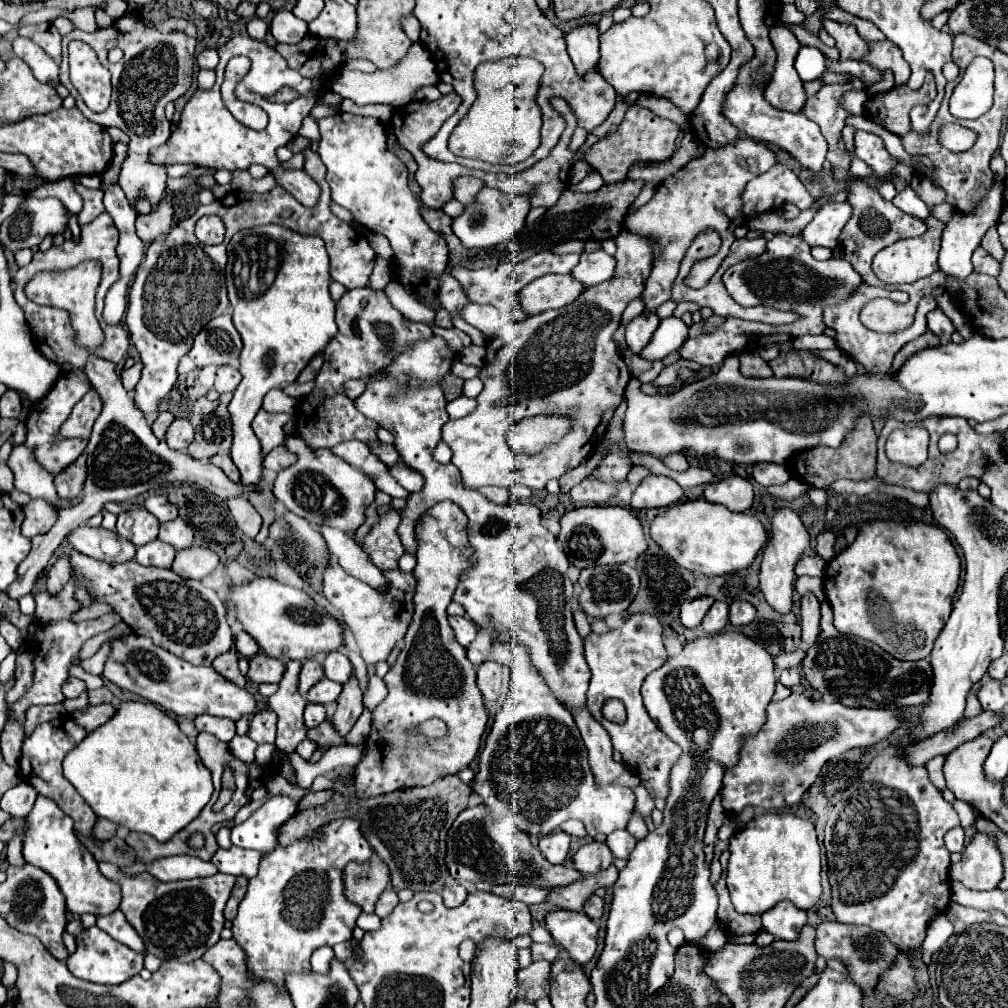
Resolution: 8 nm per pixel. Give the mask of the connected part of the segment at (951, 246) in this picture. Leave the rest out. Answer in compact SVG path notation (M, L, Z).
M996 179L992 183L992 189L986 191L986 195L980 199L980 203L976 205L974 211L970 211L968 215L960 215L960 213L952 215L952 219L946 223L946 229L942 233L942 249L940 249L940 259L938 259L938 265L946 275L966 279L972 273L972 263L970 263L972 251L976 251L976 247L980 247L986 231L998 223L1002 203L1004 203L1004 181Z

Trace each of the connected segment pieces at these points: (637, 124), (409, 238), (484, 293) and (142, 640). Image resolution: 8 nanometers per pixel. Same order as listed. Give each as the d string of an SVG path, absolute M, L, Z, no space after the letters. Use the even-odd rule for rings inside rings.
M632 105L626 111L626 117L618 131L614 135L608 135L606 139L600 139L592 145L592 149L586 153L586 161L602 175L606 183L618 183L624 181L628 175L628 169L638 161L664 161L668 159L676 149L676 137L680 133L680 127L668 119L662 119L654 115L650 109Z
M340 111L332 117L320 119L318 125L322 135L318 155L328 169L326 181L332 189L332 201L348 209L362 227L380 233L390 241L396 257L394 263L398 263L396 281L400 279L406 287L410 283L410 289L416 289L412 293L420 303L438 303L438 275L446 271L448 247L444 237L436 235L428 223L424 223L420 201L408 187L408 169L388 151L386 133L380 121ZM414 269L418 269L416 275L410 275ZM412 277L416 277L416 285L412 285Z
M542 251L532 255L530 259L522 261L522 263L500 263L496 267L488 267L488 269L456 269L452 271L452 277L458 279L458 283L462 285L466 297L472 303L482 303L482 305L492 305L500 311L506 311L514 321L522 321L524 317L528 317L522 307L520 307L520 289L524 289L528 283L532 283L534 279L548 274L570 274L572 269L578 263L578 255L556 255L552 251Z
M132 633L128 637L112 641L110 647L112 651L106 659L102 675L120 689L136 693L148 699L150 703L164 707L166 711L172 711L182 717L196 717L208 713L214 717L228 717L234 721L240 715L256 713L256 701L246 689L226 681L212 667L194 667L190 663L184 663L176 655L164 651L162 647L156 647L148 637Z

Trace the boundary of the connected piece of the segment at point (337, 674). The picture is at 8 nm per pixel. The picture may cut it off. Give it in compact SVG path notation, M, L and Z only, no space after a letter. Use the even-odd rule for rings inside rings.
M332 651L326 655L324 659L324 675L332 681L338 683L346 683L348 677L352 673L352 665L348 661L348 657L342 651Z

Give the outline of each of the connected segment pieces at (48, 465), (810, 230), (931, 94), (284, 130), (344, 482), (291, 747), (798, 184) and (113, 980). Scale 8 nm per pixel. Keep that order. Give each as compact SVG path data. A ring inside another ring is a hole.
M76 371L72 375L62 375L62 377L58 377L58 381L50 389L50 393L44 399L32 403L32 407L30 407L30 413L26 419L26 429L28 429L26 445L34 451L38 463L42 463L44 469L48 469L50 473L60 473L64 467L68 467L72 461L76 461L78 455L86 447L84 439L62 439L62 437L58 437L58 431L60 431L62 423L68 419L72 407L86 395L88 389L90 389L88 377L84 375L84 371Z
M826 203L814 219L802 229L800 237L810 247L828 247L834 249L838 245L838 237L846 221L850 219L850 205L844 203Z
M927 73L920 89L912 91L906 85L894 87L888 93L880 93L872 97L866 103L866 109L868 109L868 117L874 123L882 125L884 129L888 129L898 137L904 137L912 129L910 117L908 117L910 109L916 105L928 105L934 97L936 97L934 76L932 73Z
M232 37L222 47L218 47L218 53L220 53L220 63L216 67L214 87L208 89L208 91L198 89L190 97L190 101L186 103L186 107L180 115L180 121L178 121L176 129L172 131L168 143L156 147L156 151L150 151L148 161L150 163L160 163L160 165L186 163L186 165L196 165L196 167L204 167L204 169L216 169L216 171L222 171L222 169L242 171L242 169L248 169L252 163L260 163L268 169L268 173L274 175L276 185L290 191L300 203L316 205L316 199L320 195L320 187L310 179L310 175L304 169L286 169L286 167L282 167L282 163L276 157L276 149L290 143L298 135L302 119L316 105L316 93L318 93L320 85L316 85L316 81L312 81L312 79L302 77L296 69L288 67L288 63L278 55L276 49L268 47L262 41L254 41L250 37ZM236 55L246 55L252 61L258 59L258 75L262 79L266 79L266 89L280 91L282 87L288 85L288 87L292 87L294 91L300 93L300 97L296 97L294 101L290 101L286 105L278 105L278 103L270 105L270 121L268 121L268 127L262 129L262 131L254 131L254 129L244 127L242 123L238 123L222 103L220 85L222 85L222 79L224 79L224 67Z
M292 435L286 437L284 445L297 457L294 465L277 474L274 482L274 497L294 515L306 519L310 525L330 525L340 531L356 531L364 523L364 511L374 501L376 487L372 481L340 457L332 455L330 449L310 449L304 439Z
M288 661L286 673L278 683L278 691L268 699L270 709L278 715L276 747L284 753L294 753L298 743L306 739L306 725L302 719L306 699L298 693L298 675L304 661Z
M776 163L764 175L752 179L742 191L742 215L752 217L766 211L778 211L792 203L798 209L808 209L812 205L812 195L806 191L804 183L786 165Z
M96 925L90 929L84 929L76 937L76 951L68 957L66 965L74 977L80 977L90 983L100 983L100 985L120 985L134 975L138 975L144 967L144 951L132 951L130 947L124 947L122 943L114 941L110 935L100 931Z

